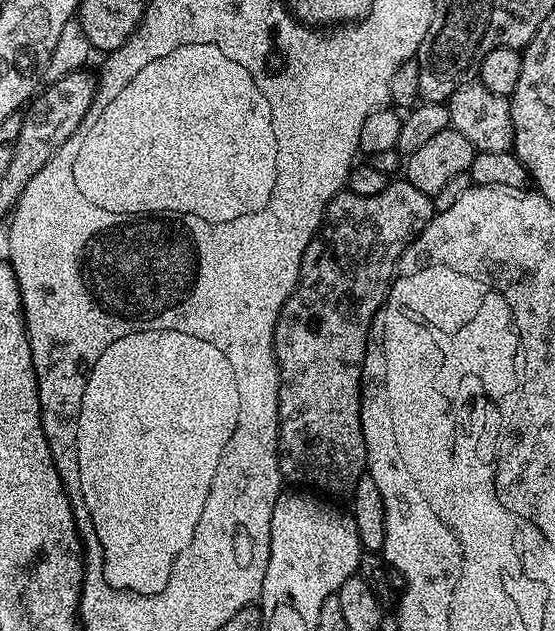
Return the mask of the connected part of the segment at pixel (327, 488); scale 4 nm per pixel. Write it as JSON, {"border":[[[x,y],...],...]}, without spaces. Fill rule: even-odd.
{"border":[[[405,178],[391,179],[390,184],[384,190],[380,190],[380,194],[371,196],[343,190],[332,197],[330,203],[326,205],[326,215],[322,217],[318,233],[312,238],[312,242],[308,242],[308,250],[304,250],[298,285],[284,302],[274,331],[274,358],[278,365],[278,465],[282,471],[283,481],[290,483],[291,480],[294,483],[291,485],[313,490],[327,497],[349,497],[356,482],[367,471],[366,443],[362,429],[362,363],[366,357],[366,339],[370,337],[370,325],[377,318],[378,311],[382,309],[382,303],[386,301],[386,293],[396,275],[399,258],[406,252],[406,247],[424,231],[434,213],[432,197],[416,190],[416,186],[409,184]]]}

